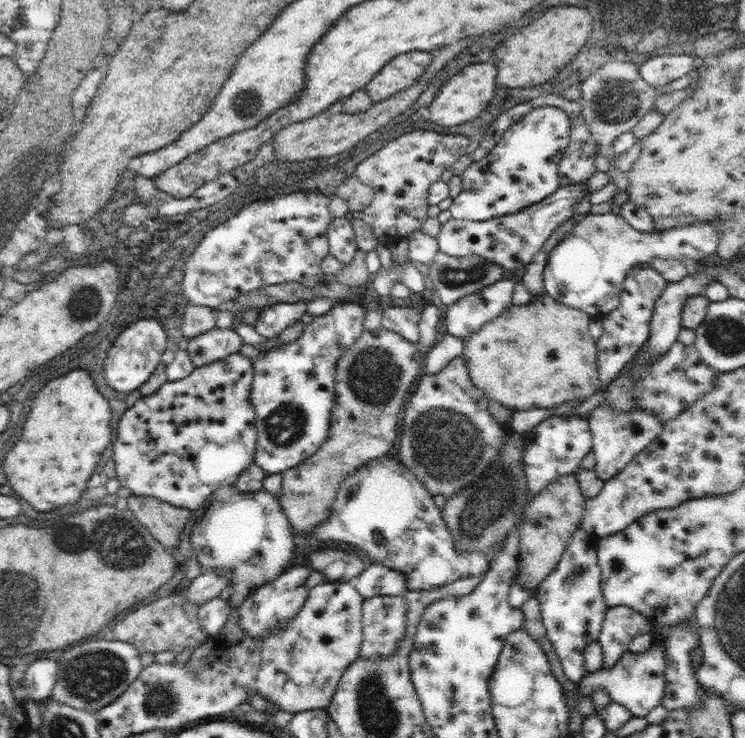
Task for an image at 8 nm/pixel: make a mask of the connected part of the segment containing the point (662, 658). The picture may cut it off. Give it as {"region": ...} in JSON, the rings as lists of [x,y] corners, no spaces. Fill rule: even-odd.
{"region":[[[654,643],[642,653],[629,650],[622,654],[622,658],[610,668],[587,672],[578,683],[579,693],[592,696],[594,689],[606,689],[610,698],[620,705],[624,705],[633,716],[645,717],[652,708],[660,705],[666,692],[666,645]]]}

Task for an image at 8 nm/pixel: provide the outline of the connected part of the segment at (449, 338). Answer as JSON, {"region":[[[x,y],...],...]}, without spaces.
{"region":[[[450,333],[439,337],[437,343],[426,354],[424,373],[436,374],[439,370],[446,368],[454,358],[464,354],[465,350],[466,339],[458,338]]]}

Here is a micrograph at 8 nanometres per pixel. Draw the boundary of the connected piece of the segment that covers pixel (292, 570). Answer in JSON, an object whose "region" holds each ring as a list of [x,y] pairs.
{"region":[[[292,565],[272,582],[267,582],[260,586],[258,590],[252,592],[238,608],[240,625],[244,629],[244,634],[252,635],[254,639],[258,639],[266,633],[272,633],[272,629],[278,627],[282,621],[290,621],[290,618],[296,617],[296,613],[302,610],[302,606],[304,606],[309,594],[309,590],[305,586],[310,571],[310,567]]]}

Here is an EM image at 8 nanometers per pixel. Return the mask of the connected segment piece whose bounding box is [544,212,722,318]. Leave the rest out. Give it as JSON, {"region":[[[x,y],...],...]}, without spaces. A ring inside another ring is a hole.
{"region":[[[588,212],[578,220],[578,224],[572,227],[572,231],[552,249],[547,257],[546,272],[544,272],[544,288],[546,295],[554,300],[582,310],[589,316],[603,316],[612,312],[620,302],[620,293],[622,292],[623,282],[632,268],[636,266],[649,265],[652,258],[676,258],[685,263],[688,259],[698,261],[714,254],[720,242],[722,231],[718,229],[716,221],[700,221],[684,226],[676,226],[665,231],[642,232],[630,226],[619,214],[593,214]]]}

